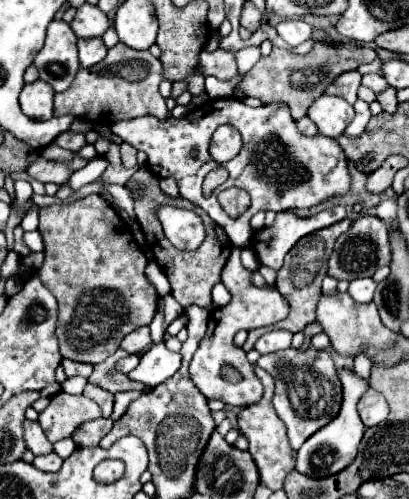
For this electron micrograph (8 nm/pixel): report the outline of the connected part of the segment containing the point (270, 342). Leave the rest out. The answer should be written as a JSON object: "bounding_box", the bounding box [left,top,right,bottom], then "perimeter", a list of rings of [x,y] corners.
{"bounding_box":[256,331,292,353],"perimeter":[[[270,331],[266,335],[262,335],[256,341],[256,351],[264,353],[272,353],[272,351],[280,351],[280,349],[288,349],[292,345],[292,333],[290,331]]]}

